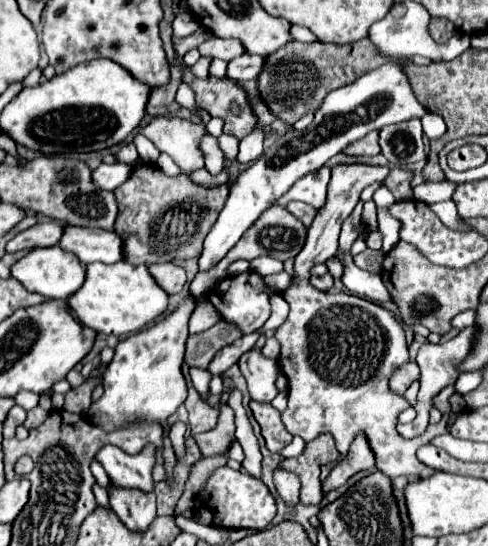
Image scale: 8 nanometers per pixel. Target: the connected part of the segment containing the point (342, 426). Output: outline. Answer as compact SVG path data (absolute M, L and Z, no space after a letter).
M337 164L337 166L333 166L331 182L329 182L329 188L327 188L327 202L319 210L319 214L315 216L315 220L313 220L313 224L307 232L307 242L295 258L297 278L293 280L291 288L285 290L285 300L291 306L289 318L275 332L275 338L281 344L279 364L289 378L289 406L281 414L281 420L283 420L289 434L301 436L305 442L311 442L319 434L325 434L325 432L333 434L333 438L337 442L337 450L339 450L341 456L347 454L349 444L353 442L357 432L363 432L369 438L369 444L375 452L377 468L383 474L387 474L391 478L397 478L397 476L429 478L429 476L435 474L435 470L421 464L415 456L415 450L423 444L429 444L436 436L449 432L458 413L451 410L451 412L443 414L439 423L429 424L424 434L418 438L413 438L413 440L401 438L395 430L395 424L398 422L399 414L409 408L410 404L403 396L393 394L389 390L387 382L389 382L395 368L409 362L409 348L407 348L403 328L399 326L395 316L379 304L367 302L363 298L357 298L357 296L351 296L347 293L333 295L329 292L315 290L309 284L309 268L315 264L315 258L331 258L337 252L337 238L339 238L341 222L351 214L351 210L359 202L361 190L365 186L373 184L373 182L383 182L387 174L389 174L389 166L371 166L371 164Z

